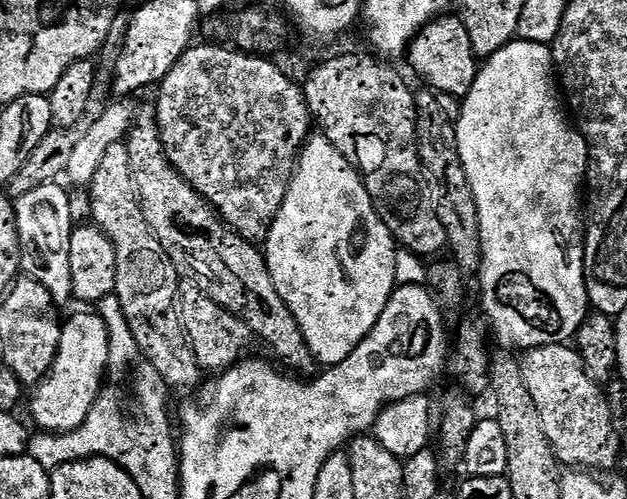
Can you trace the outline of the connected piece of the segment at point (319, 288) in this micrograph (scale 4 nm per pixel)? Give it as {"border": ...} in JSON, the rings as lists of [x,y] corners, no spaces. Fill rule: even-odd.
{"border":[[[307,139],[297,157],[296,167],[286,185],[286,196],[264,237],[264,255],[280,298],[284,298],[296,322],[300,322],[300,330],[304,330],[304,338],[315,361],[322,362],[329,356],[351,356],[355,346],[374,328],[396,287],[396,241],[391,225],[386,225],[378,217],[376,201],[362,185],[362,178],[354,165],[344,159],[327,140],[317,139]]]}

